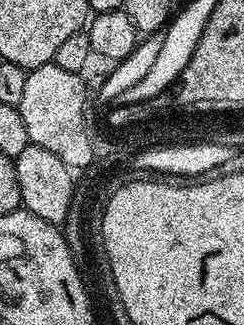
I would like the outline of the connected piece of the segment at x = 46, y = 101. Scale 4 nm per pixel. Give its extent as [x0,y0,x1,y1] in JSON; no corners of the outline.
[18,63,94,171]

